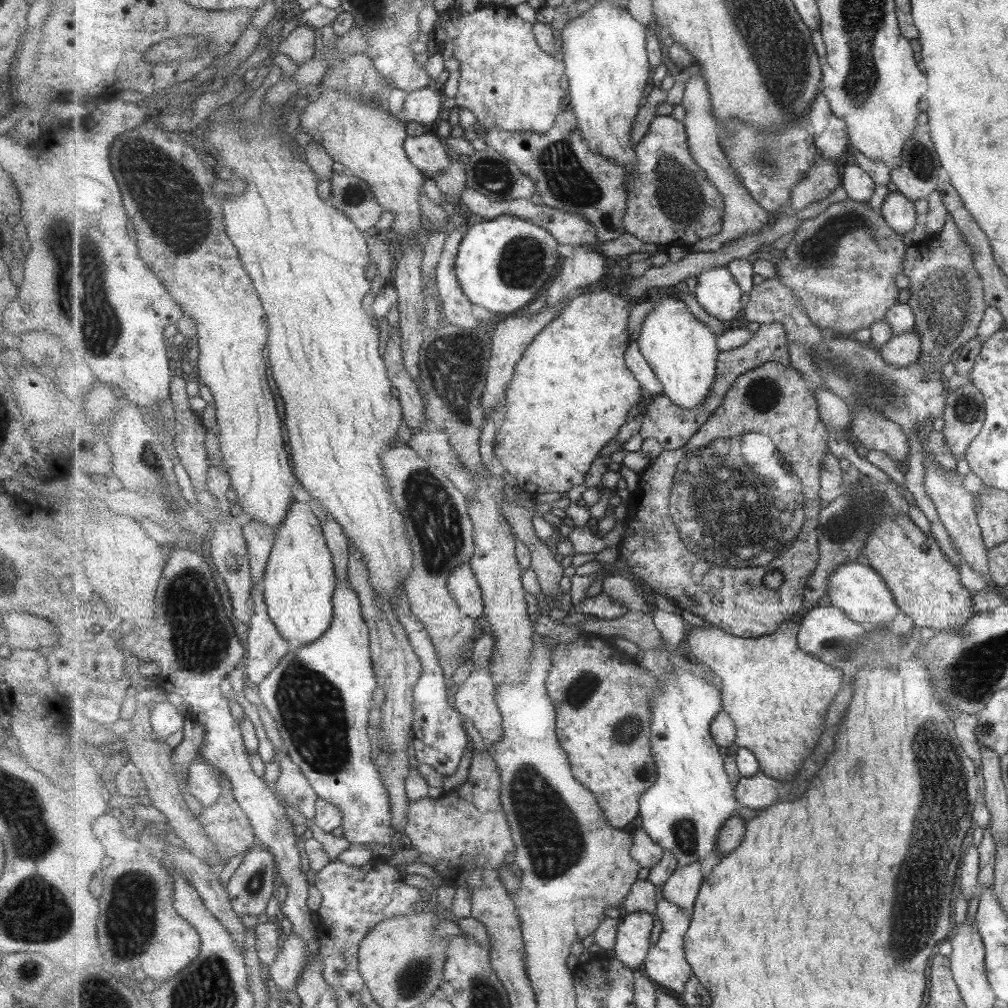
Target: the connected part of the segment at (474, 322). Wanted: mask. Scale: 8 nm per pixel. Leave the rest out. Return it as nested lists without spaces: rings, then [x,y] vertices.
[[[460,228],[450,230],[444,253],[436,270],[436,286],[439,292],[442,318],[448,324],[469,329],[479,327],[481,322],[473,316],[473,302],[465,294],[458,279],[456,262],[463,237]]]

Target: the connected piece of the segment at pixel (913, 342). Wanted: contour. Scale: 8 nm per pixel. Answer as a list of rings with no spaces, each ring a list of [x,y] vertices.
[[[913,330],[902,332],[892,336],[877,351],[891,366],[909,366],[921,356],[920,338]]]

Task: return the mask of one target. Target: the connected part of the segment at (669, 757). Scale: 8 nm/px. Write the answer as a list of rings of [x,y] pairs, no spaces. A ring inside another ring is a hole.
[[[672,666],[673,671],[659,678],[664,688],[652,702],[654,721],[652,726],[652,749],[658,766],[659,780],[652,786],[640,801],[642,827],[647,834],[663,847],[670,850],[678,860],[678,866],[689,866],[705,860],[718,850],[718,840],[722,828],[738,810],[736,787],[731,782],[725,756],[719,754],[719,745],[710,731],[715,717],[722,711],[723,699],[720,683],[711,684],[702,676],[695,676],[683,667]]]

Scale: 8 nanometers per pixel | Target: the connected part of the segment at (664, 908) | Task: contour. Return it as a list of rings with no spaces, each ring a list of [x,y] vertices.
[[[661,887],[658,891],[658,911],[654,916],[661,922],[663,932],[655,939],[650,948],[650,953],[644,962],[643,972],[653,982],[682,994],[686,991],[687,981],[694,974],[694,970],[686,957],[686,934],[690,929],[692,917],[687,915],[681,906],[677,906],[670,899],[665,898]]]

